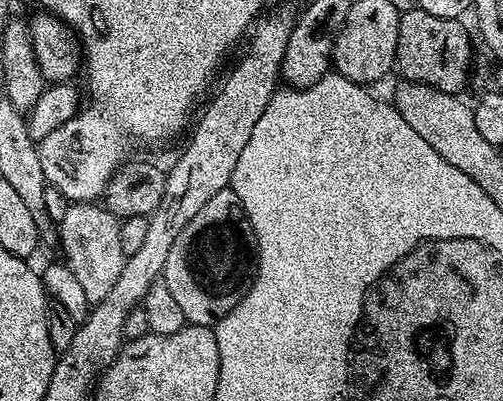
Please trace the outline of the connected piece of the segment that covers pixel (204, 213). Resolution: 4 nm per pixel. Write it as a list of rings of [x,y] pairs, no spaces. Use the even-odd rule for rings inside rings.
[[[229,189],[216,193],[216,197],[212,197],[212,201],[203,205],[200,213],[180,229],[168,253],[164,282],[168,293],[176,297],[176,305],[184,309],[187,324],[210,327],[246,296],[254,281],[256,259],[253,254],[238,251],[238,243],[244,242],[250,234],[250,223],[242,203]]]

